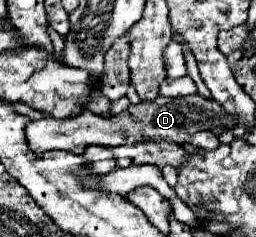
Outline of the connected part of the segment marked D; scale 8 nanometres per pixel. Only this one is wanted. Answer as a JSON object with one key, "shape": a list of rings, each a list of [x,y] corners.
{"shape":[[[198,93],[188,97],[156,97],[154,101],[142,101],[138,105],[130,105],[126,111],[122,111],[116,117],[100,117],[92,111],[84,111],[78,117],[70,119],[54,119],[54,117],[42,117],[40,121],[32,121],[26,127],[28,145],[36,155],[42,155],[50,149],[62,149],[76,155],[82,155],[86,147],[90,145],[102,145],[102,147],[118,147],[118,145],[132,145],[136,141],[168,141],[186,145],[190,143],[190,137],[198,131],[212,131],[216,137],[222,135],[226,129],[238,127],[220,105],[212,99],[204,99]]]}

